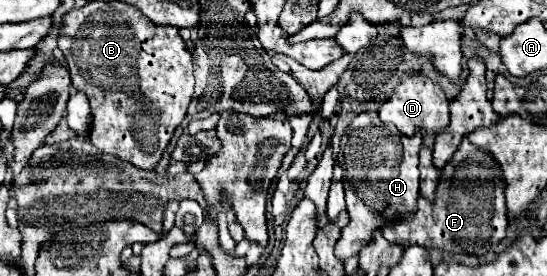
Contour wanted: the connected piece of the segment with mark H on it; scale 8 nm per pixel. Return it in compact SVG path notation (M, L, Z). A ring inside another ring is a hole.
M361 112L347 126L341 138L337 162L343 170L345 200L351 220L343 228L341 238L335 244L335 256L339 260L359 256L361 250L371 244L373 232L377 228L383 228L397 218L417 212L419 148L421 132L417 132L417 136L413 138L401 136L401 132L393 128L393 124L383 124L377 112Z

